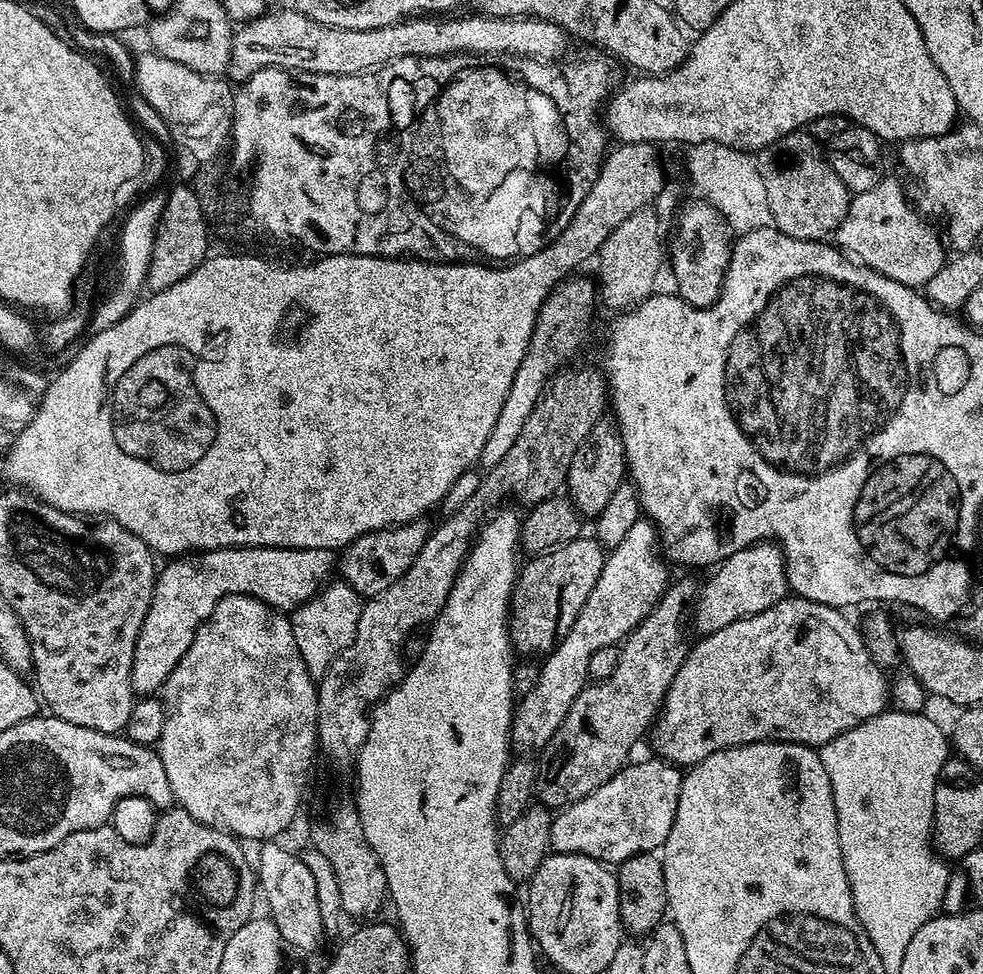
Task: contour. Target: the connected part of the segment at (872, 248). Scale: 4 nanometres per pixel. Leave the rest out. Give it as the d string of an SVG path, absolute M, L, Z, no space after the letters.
M885 178L865 192L857 192L848 201L848 213L844 221L840 223L839 228L834 233L834 240L837 245L849 257L855 258L866 268L873 268L874 271L880 272L886 278L894 278L894 282L902 282L906 286L920 290L924 285L942 270L946 262L944 256L945 241L931 228L929 221L908 200L904 197L904 188L896 180Z

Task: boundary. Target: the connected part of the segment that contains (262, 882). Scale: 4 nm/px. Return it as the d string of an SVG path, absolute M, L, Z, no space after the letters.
M264 842L259 845L260 853L254 856L254 867L258 877L258 888L262 893L262 900L268 903L267 915L278 926L278 934L281 941L289 949L297 948L300 954L307 954L317 951L321 947L320 943L326 939L324 923L322 922L322 910L318 910L318 889L314 887L314 878L310 875L310 870L306 867L303 855L291 852L288 848L283 848L280 842Z

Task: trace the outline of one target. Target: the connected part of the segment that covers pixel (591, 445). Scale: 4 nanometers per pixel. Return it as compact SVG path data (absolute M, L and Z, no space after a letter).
M602 418L582 442L582 446L578 446L578 454L574 454L574 462L570 462L566 481L567 499L571 500L581 517L600 516L606 502L610 502L614 490L618 490L618 486L625 479L627 470L628 459L624 456L619 431L611 419Z

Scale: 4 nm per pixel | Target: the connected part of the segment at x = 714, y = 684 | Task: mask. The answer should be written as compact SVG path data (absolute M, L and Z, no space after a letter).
M789 594L774 606L770 606L758 614L730 622L730 626L722 626L722 630L701 635L699 639L700 641L697 644L695 641L689 647L678 674L674 674L674 682L670 682L670 686L666 690L664 703L660 706L659 713L654 721L654 727L650 732L652 748L656 751L653 753L659 759L666 760L670 764L691 766L710 758L710 754L714 754L718 750L737 748L743 744L766 742L767 740L805 744L807 747L816 750L819 749L821 744L838 738L838 734L874 718L879 712L885 711L889 707L890 680L884 677L885 669L872 660L872 656L864 644L861 629L857 625L855 628L848 614L845 614L839 608L831 608L822 602L810 602L801 596Z

